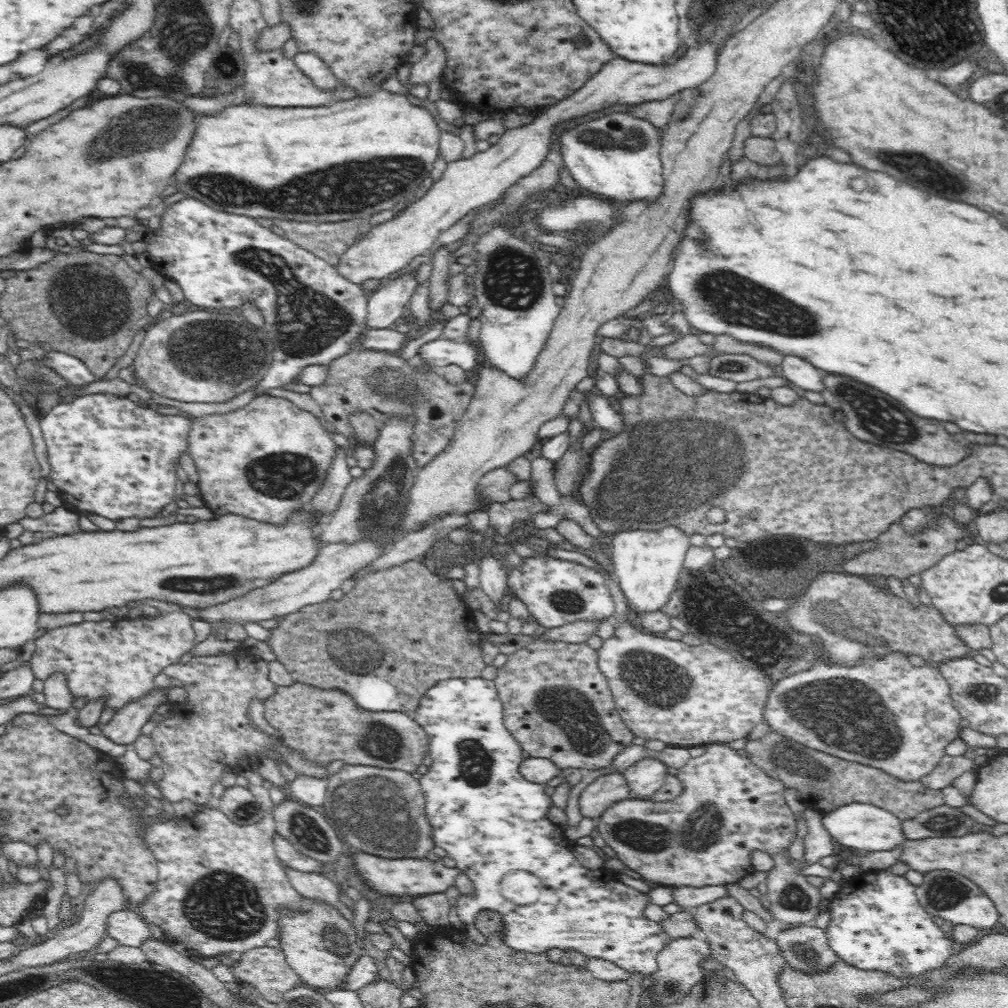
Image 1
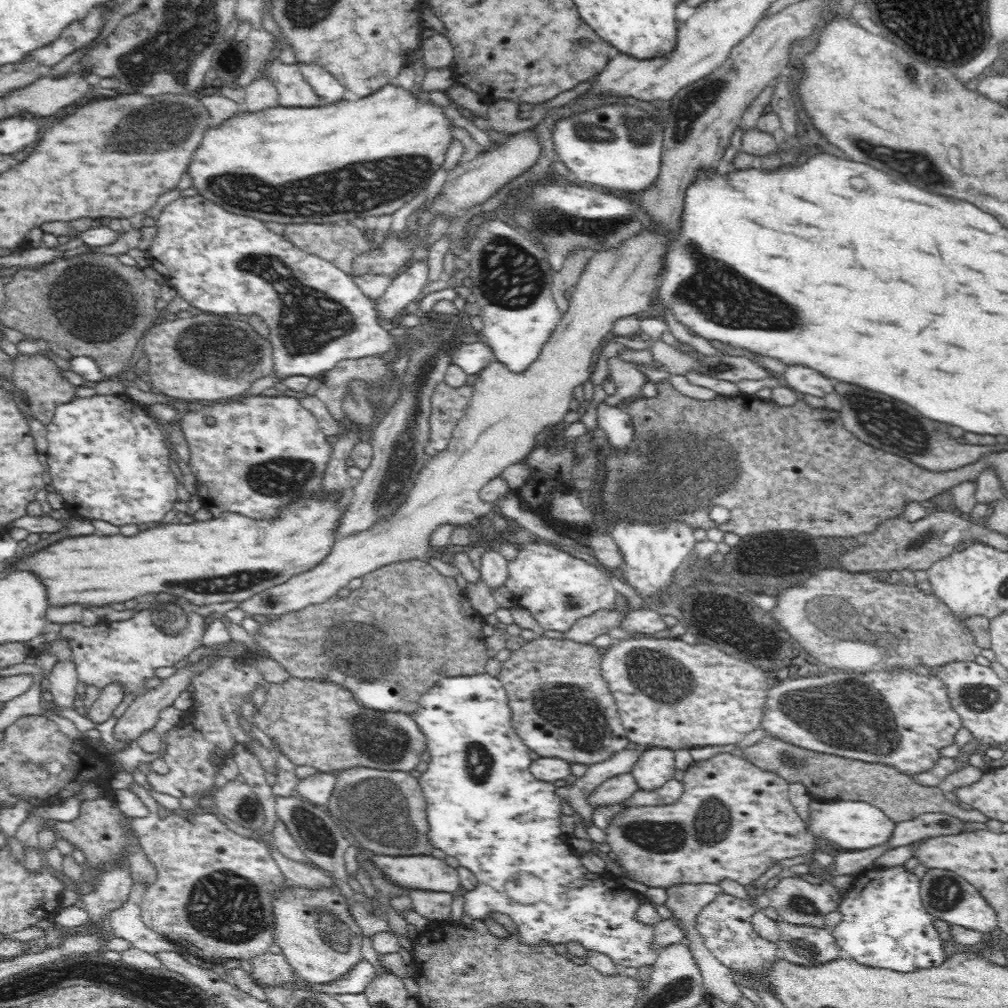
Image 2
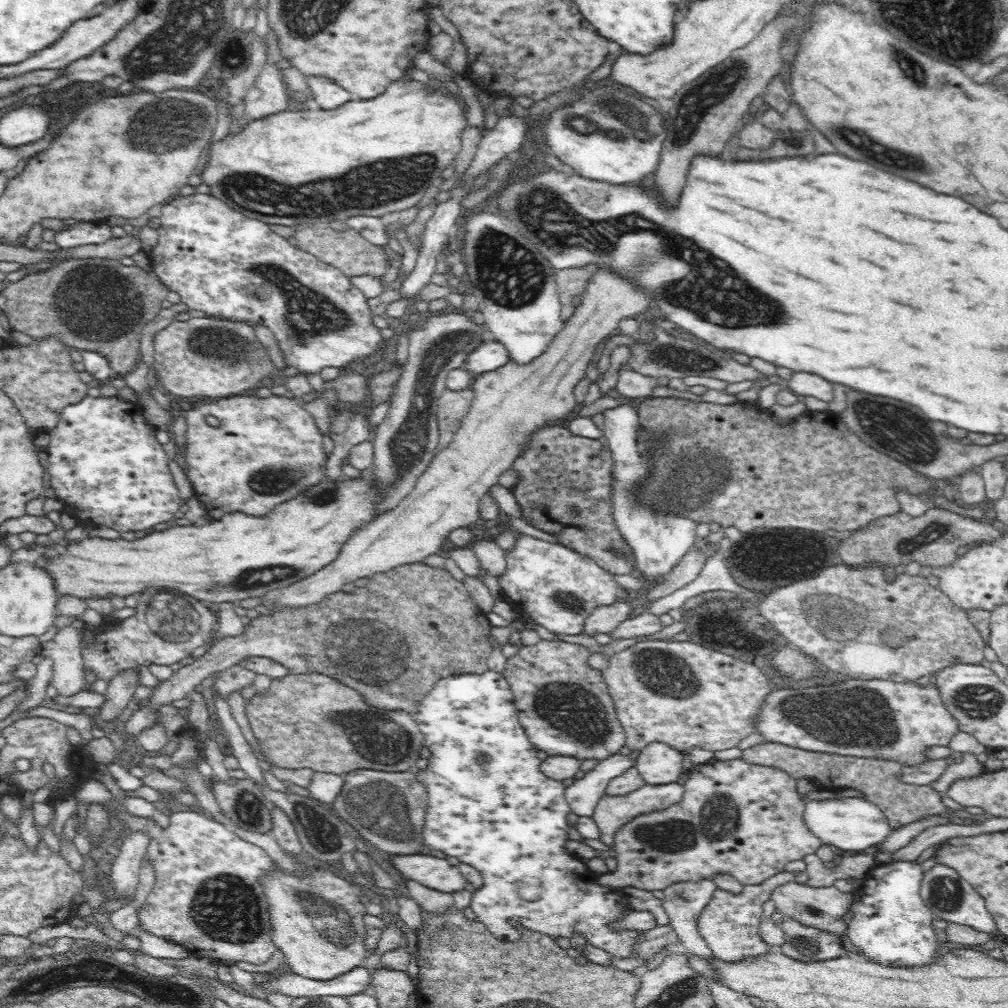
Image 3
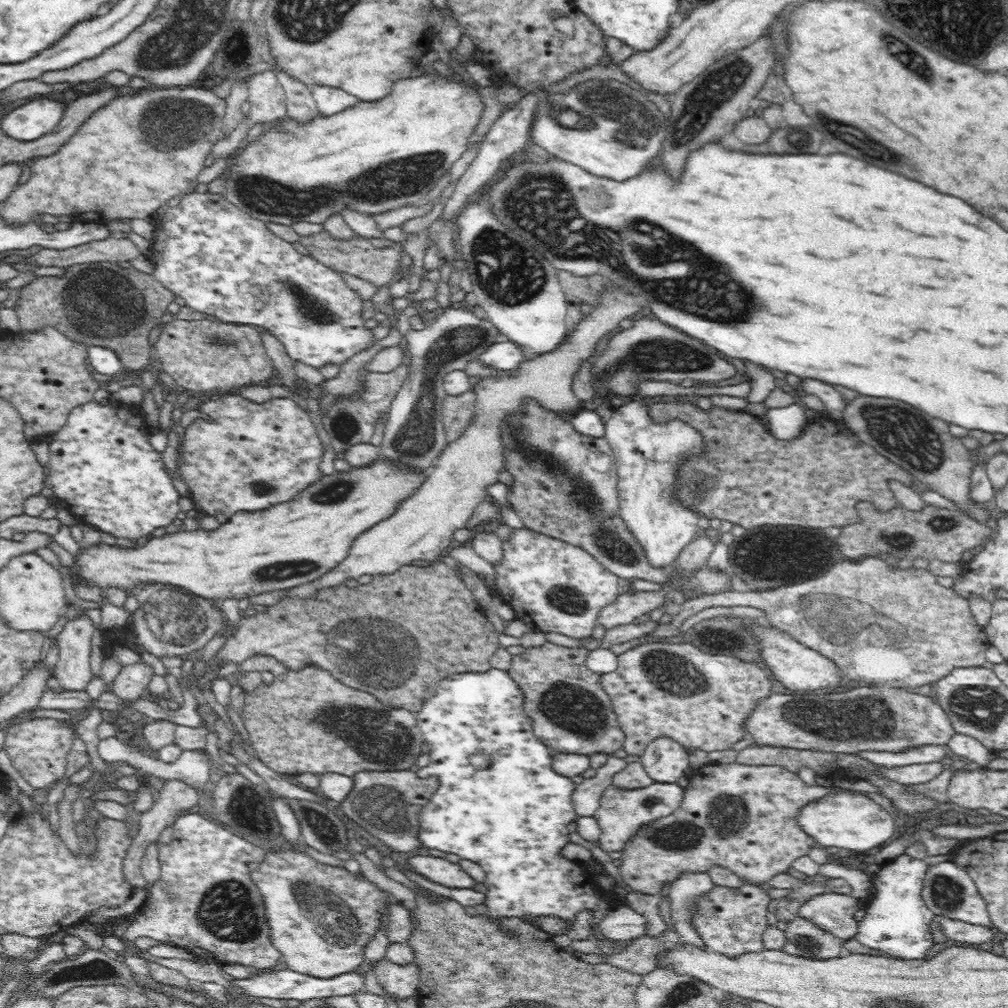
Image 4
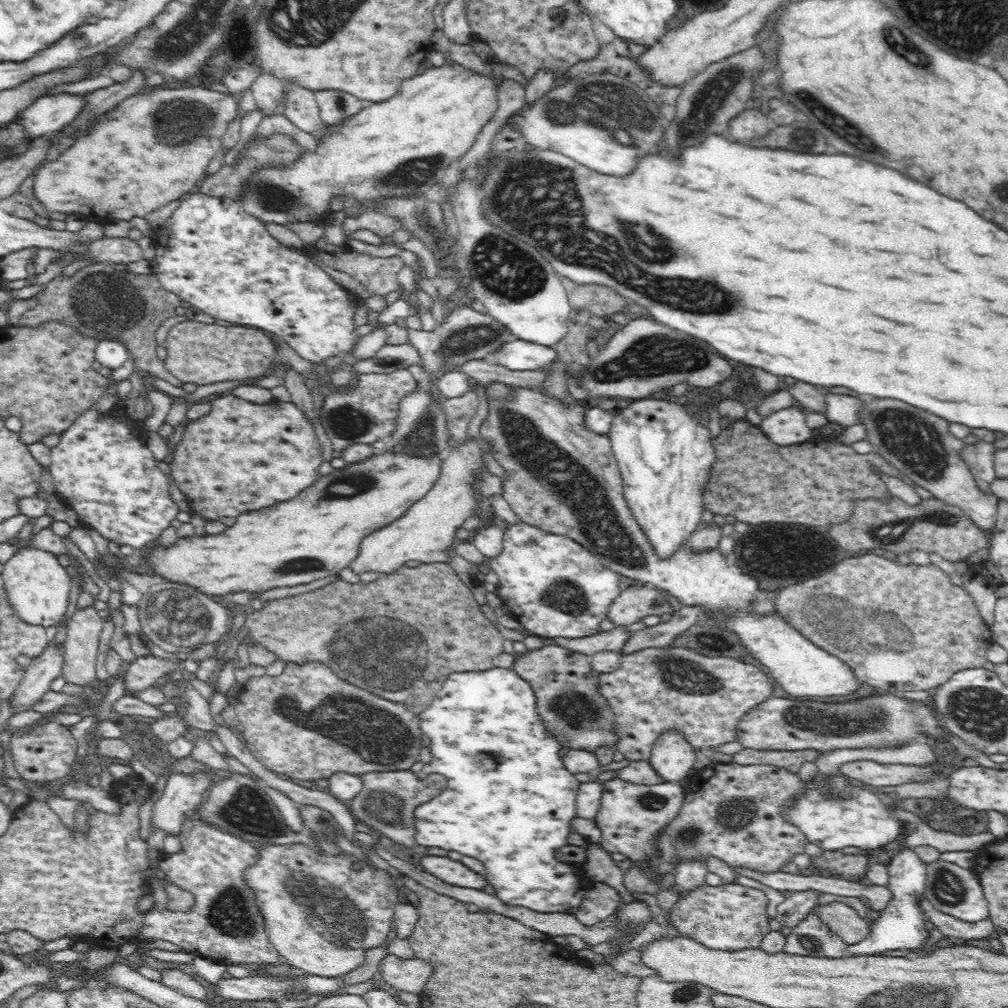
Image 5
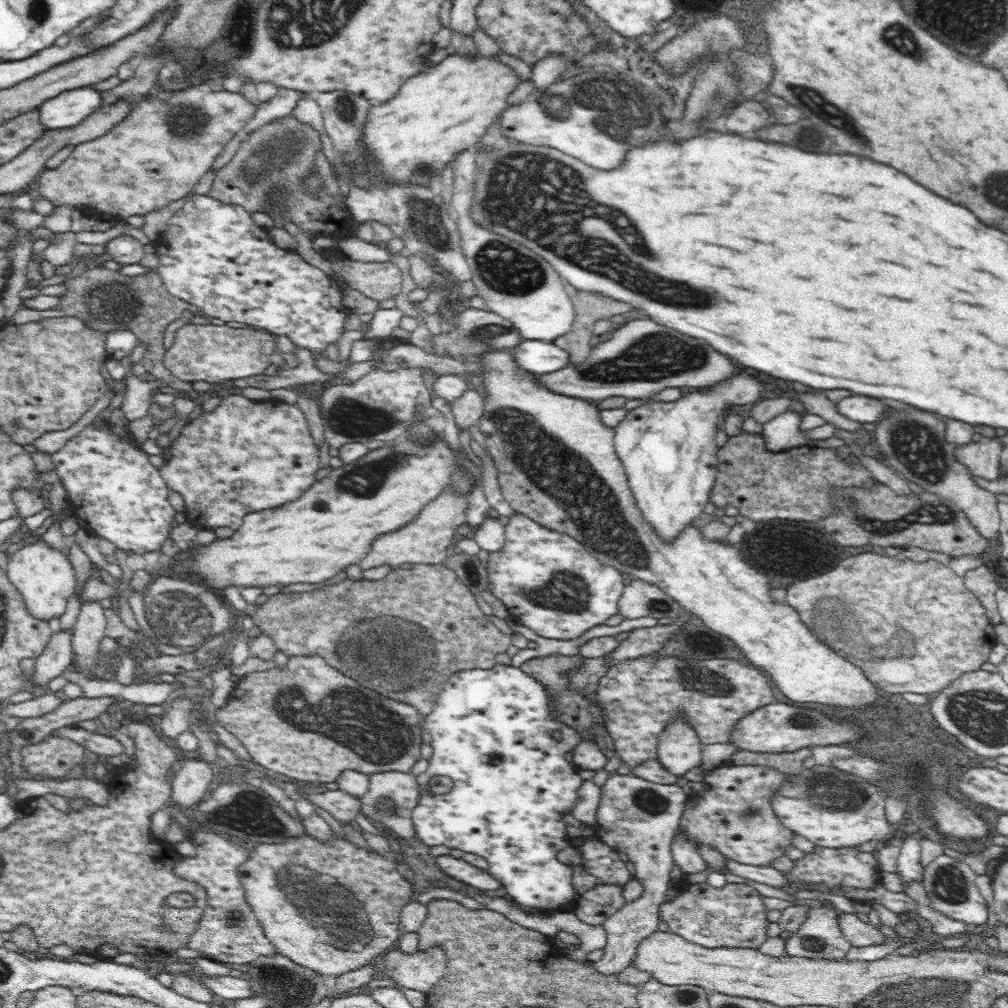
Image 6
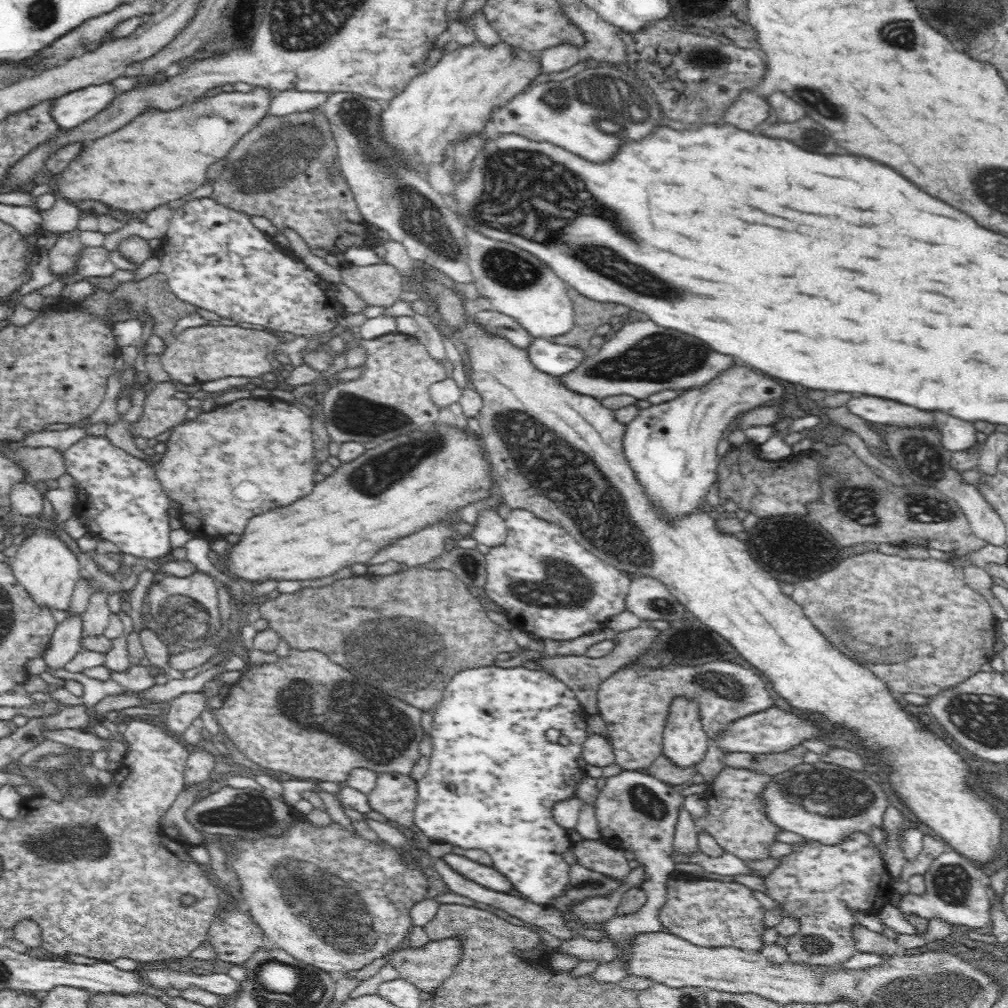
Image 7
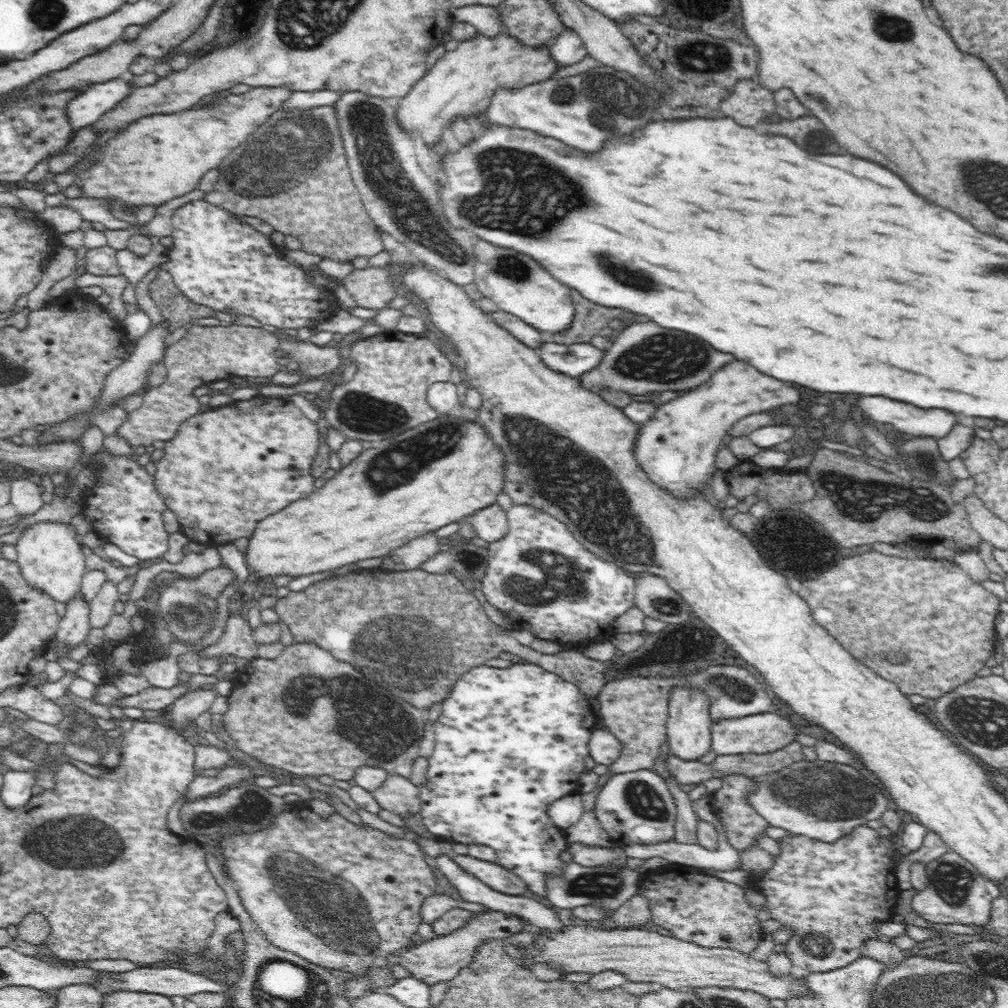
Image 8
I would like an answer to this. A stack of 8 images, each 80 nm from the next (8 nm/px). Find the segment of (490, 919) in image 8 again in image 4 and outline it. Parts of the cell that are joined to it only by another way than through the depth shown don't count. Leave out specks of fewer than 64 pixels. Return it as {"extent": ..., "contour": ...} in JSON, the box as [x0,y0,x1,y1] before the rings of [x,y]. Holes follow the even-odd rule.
{"extent":[374,958,421,1002],"contour":[[[384,958],[375,964],[374,974],[390,996],[399,1002],[416,995],[420,986],[421,969],[416,962],[398,965]]]}

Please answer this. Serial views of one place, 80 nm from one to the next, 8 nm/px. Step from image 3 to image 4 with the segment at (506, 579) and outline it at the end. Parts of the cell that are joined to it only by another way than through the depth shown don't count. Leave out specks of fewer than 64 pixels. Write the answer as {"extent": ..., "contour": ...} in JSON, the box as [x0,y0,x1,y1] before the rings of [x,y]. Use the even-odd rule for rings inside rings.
{"extent":[494,528,620,639],"contour":[[[513,528],[508,539],[502,542],[502,558],[494,564],[496,570],[495,593],[503,600],[505,608],[509,614],[515,615],[518,620],[522,620],[531,632],[556,633],[560,637],[569,636],[570,638],[584,639],[592,637],[594,628],[598,626],[597,616],[608,604],[612,604],[616,597],[620,595],[620,584],[617,576],[605,569],[589,552],[579,546],[570,545],[569,542],[547,534],[537,533],[529,528]],[[552,588],[578,588],[582,596],[586,596],[586,606],[584,614],[566,614],[560,608],[554,608],[548,600]]]}

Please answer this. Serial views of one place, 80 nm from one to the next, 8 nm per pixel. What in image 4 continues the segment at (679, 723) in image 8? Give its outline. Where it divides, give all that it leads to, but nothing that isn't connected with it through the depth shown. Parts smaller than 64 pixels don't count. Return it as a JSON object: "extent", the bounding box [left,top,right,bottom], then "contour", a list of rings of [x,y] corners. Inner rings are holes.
{"extent":[639,737,690,783],"contour":[[[658,737],[652,741],[639,761],[654,782],[675,783],[688,774],[690,750],[670,737]]]}

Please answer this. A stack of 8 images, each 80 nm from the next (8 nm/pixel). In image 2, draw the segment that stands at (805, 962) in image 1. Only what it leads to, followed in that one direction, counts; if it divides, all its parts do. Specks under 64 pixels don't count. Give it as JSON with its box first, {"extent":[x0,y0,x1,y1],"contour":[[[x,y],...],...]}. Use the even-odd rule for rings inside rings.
{"extent":[777,920,841,966],"contour":[[[784,920],[777,922],[781,939],[777,942],[779,958],[788,963],[813,966],[840,959],[841,950],[829,928],[796,925]]]}

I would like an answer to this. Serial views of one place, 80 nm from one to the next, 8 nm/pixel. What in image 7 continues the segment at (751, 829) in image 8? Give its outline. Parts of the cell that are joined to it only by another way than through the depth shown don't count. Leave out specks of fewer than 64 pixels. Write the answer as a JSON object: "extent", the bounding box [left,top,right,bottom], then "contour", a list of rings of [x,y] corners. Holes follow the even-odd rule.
{"extent":[696,767,781,860],"contour":[[[734,767],[722,769],[710,786],[712,790],[712,796],[708,798],[710,812],[708,816],[696,820],[696,828],[704,828],[704,831],[708,831],[708,834],[716,839],[722,850],[736,855],[741,860],[768,858],[768,846],[776,842],[777,833],[781,830],[762,812],[760,794],[770,780],[772,778],[766,776],[766,773],[756,770]]]}

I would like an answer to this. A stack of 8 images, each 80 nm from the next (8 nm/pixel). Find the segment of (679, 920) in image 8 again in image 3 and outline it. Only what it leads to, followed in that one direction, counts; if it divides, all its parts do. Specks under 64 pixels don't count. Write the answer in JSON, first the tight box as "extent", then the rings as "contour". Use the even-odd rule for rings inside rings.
{"extent":[697,871,794,964],"contour":[[[784,871],[761,884],[744,886],[739,894],[721,889],[714,892],[710,903],[697,916],[697,927],[700,936],[706,941],[716,959],[728,964],[740,963],[773,950],[759,933],[759,926],[764,918],[762,908],[765,902],[771,900],[772,892],[788,882],[794,883],[794,873]]]}

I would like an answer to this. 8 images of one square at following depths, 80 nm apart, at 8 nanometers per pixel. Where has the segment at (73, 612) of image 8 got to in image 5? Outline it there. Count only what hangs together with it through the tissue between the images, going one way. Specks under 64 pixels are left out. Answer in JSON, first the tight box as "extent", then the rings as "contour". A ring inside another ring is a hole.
{"extent":[11,640,65,714],"contour":[[[50,640],[40,656],[33,658],[25,670],[21,683],[13,694],[11,704],[13,714],[28,710],[40,700],[42,694],[50,693],[50,683],[61,676],[65,648],[63,642]]]}

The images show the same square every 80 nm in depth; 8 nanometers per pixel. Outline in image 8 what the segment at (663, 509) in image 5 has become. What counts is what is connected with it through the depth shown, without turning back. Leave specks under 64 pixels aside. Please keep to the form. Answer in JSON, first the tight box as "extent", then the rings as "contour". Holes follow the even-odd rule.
{"extent":[635,360,801,497],"contour":[[[734,360],[714,372],[705,384],[663,404],[652,420],[642,423],[635,459],[660,488],[670,491],[674,497],[690,497],[711,480],[712,470],[717,470],[714,454],[719,451],[720,440],[734,424],[752,414],[782,406],[786,410],[800,403],[801,394],[792,384],[764,376],[746,362]]]}

